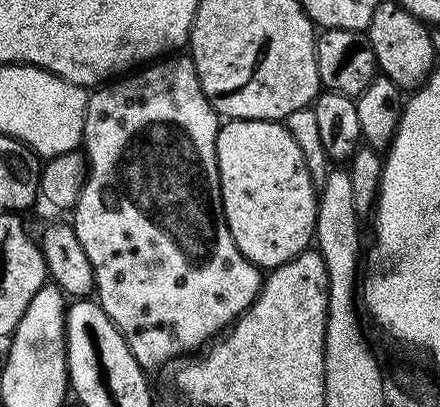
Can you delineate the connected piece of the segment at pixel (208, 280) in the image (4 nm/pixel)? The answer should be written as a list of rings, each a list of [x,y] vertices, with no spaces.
[[[169,56],[164,60],[154,61],[136,72],[130,72],[94,89],[88,95],[85,104],[85,137],[83,139],[87,173],[77,205],[71,211],[73,231],[79,244],[83,244],[85,258],[93,269],[96,301],[103,308],[106,316],[119,328],[119,332],[127,340],[135,360],[146,372],[152,372],[156,366],[163,365],[168,358],[176,359],[186,352],[200,351],[206,343],[216,339],[222,331],[232,326],[240,318],[242,312],[257,298],[257,293],[261,291],[263,285],[262,271],[254,262],[249,262],[239,252],[221,208],[221,177],[217,167],[219,115],[201,90],[199,76],[192,57],[177,57],[181,56]]]

